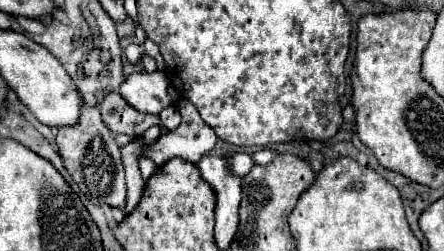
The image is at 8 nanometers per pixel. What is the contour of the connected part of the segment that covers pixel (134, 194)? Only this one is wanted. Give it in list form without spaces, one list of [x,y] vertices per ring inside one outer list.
[[[180,100],[180,114],[182,124],[180,124],[176,130],[170,130],[170,132],[160,134],[160,136],[156,138],[156,142],[144,144],[144,140],[142,140],[140,136],[136,136],[132,142],[128,142],[128,144],[122,148],[122,164],[124,164],[124,172],[126,172],[126,184],[128,184],[128,200],[126,200],[126,212],[128,212],[128,214],[136,208],[136,204],[138,204],[138,200],[140,200],[140,196],[142,196],[142,188],[144,188],[144,182],[142,182],[142,176],[140,176],[140,168],[138,168],[140,156],[150,158],[156,166],[166,164],[170,158],[184,158],[184,160],[188,160],[188,162],[192,162],[192,164],[198,164],[200,158],[206,156],[206,154],[216,146],[216,140],[218,140],[218,138],[216,138],[214,130],[212,130],[206,122],[202,122],[198,110],[196,110],[190,102]]]

